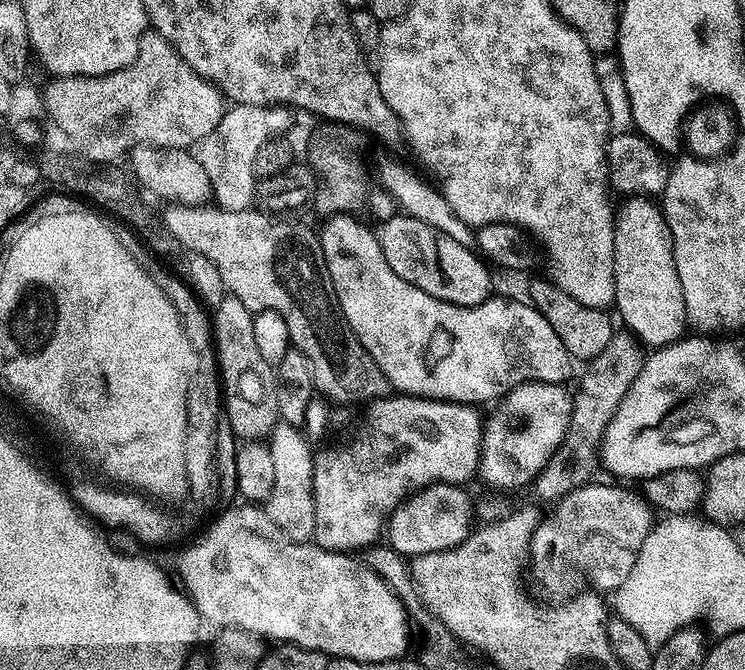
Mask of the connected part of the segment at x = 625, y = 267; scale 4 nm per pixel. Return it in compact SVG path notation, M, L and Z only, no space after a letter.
M632 194L627 197L624 205L619 205L615 213L616 229L614 230L614 286L616 287L615 311L620 311L620 316L624 319L623 327L631 332L641 344L649 349L655 350L664 347L666 344L673 344L681 339L689 327L688 315L686 314L686 302L682 298L682 282L678 282L678 266L674 266L674 250L672 249L672 235L668 229L668 223L664 217L661 205L655 199L641 194Z

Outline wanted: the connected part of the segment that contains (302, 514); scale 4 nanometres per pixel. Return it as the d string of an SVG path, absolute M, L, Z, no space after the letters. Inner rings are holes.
M277 422L266 443L274 461L274 486L266 511L274 526L296 544L306 544L314 534L314 448L295 424ZM312 447L312 448L311 448Z

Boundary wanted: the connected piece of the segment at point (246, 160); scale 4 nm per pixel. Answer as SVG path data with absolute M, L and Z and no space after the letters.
M231 105L218 126L202 140L196 155L210 177L213 199L224 209L249 209L255 201L256 177L253 174L255 155L268 140L275 139L291 128L293 112L287 105Z

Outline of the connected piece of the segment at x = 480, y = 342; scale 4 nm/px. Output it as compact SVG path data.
M332 214L325 220L328 221L324 229L319 229L318 235L342 314L397 393L481 406L487 400L499 401L519 384L558 384L564 378L560 376L567 374L570 357L566 346L562 346L562 338L554 334L550 322L546 322L531 304L489 298L473 308L463 308L434 298L390 270L390 262L386 262L386 254L382 254L375 231L371 227L368 229L360 218L352 214Z

